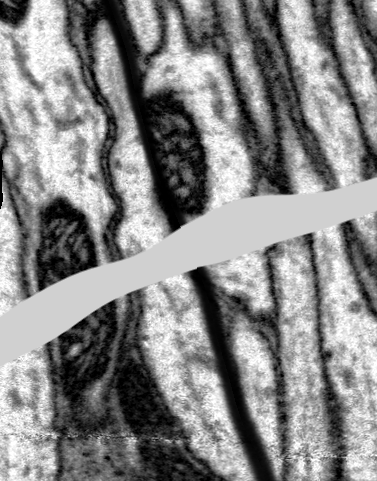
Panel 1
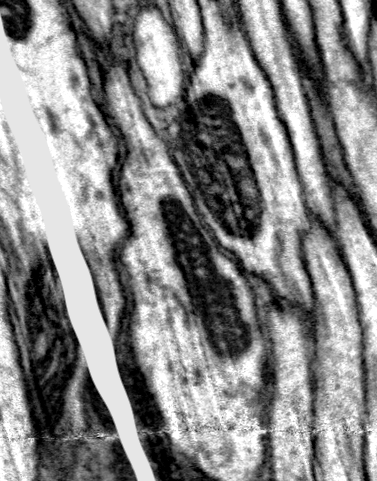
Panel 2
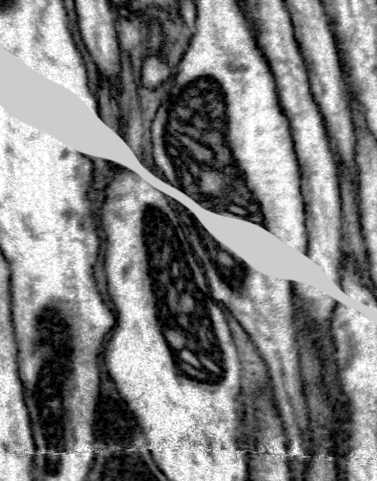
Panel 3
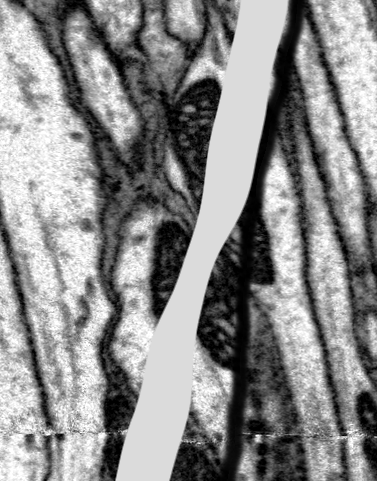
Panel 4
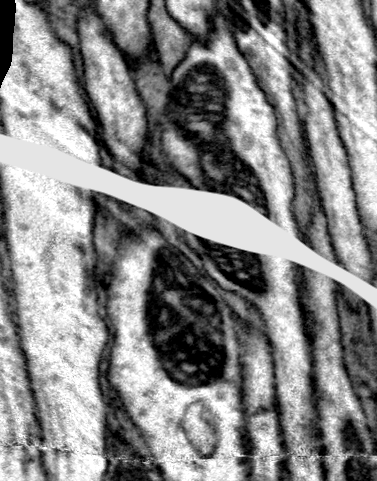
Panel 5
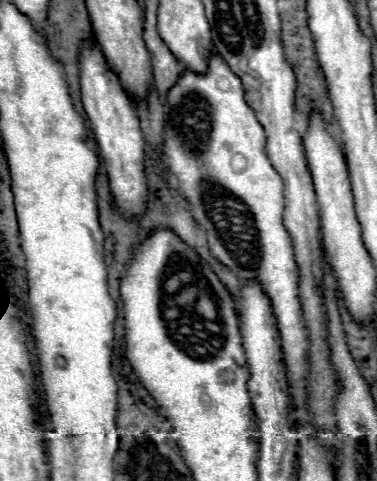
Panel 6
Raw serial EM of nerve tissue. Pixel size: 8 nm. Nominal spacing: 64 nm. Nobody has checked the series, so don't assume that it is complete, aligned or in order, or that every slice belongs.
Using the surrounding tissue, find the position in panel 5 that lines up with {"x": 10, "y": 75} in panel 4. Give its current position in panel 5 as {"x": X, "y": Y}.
{"x": 26, "y": 69}

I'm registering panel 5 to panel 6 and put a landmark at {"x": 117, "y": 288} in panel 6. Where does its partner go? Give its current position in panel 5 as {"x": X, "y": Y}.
{"x": 108, "y": 310}

